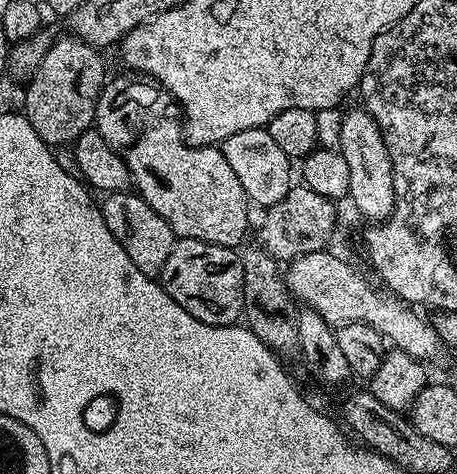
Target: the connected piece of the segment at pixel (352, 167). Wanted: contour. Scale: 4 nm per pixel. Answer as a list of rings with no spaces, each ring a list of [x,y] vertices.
[[[365,108],[346,109],[342,114],[340,127],[340,152],[344,155],[344,163],[348,163],[348,185],[350,187],[349,204],[352,203],[364,216],[367,222],[385,221],[394,210],[394,176],[392,175],[392,159],[388,155],[388,147],[384,143],[384,135],[367,113]]]

